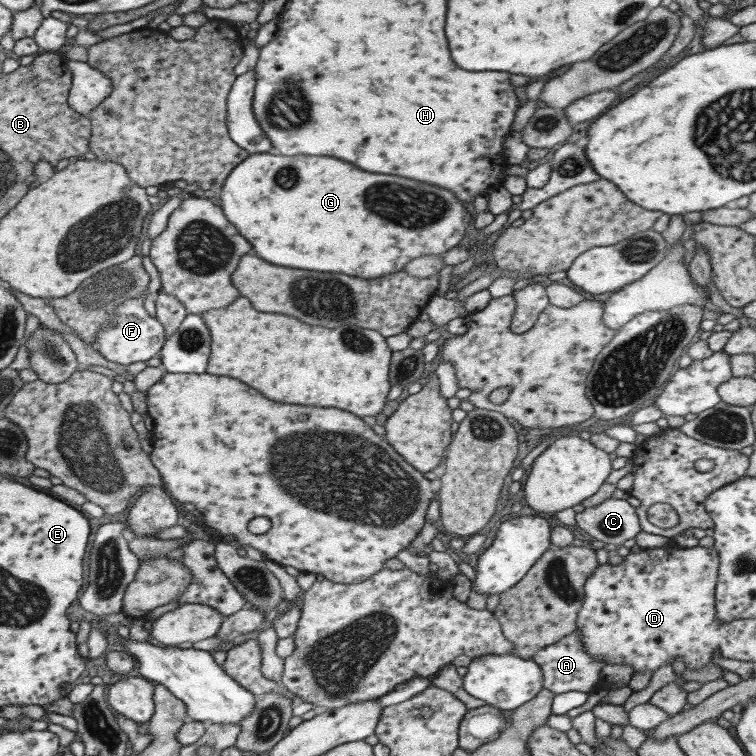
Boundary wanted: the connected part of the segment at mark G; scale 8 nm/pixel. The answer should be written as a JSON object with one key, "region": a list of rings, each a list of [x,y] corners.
{"region":[[[277,152],[250,153],[239,164],[229,171],[229,176],[225,177],[219,190],[219,204],[227,220],[237,228],[237,232],[251,242],[251,248],[257,258],[275,264],[275,266],[285,266],[285,268],[301,268],[301,270],[315,270],[315,272],[327,272],[345,274],[349,277],[361,279],[377,279],[385,275],[403,271],[405,264],[409,264],[413,258],[427,256],[427,254],[442,255],[450,248],[460,243],[460,240],[467,230],[467,225],[471,222],[469,212],[463,203],[454,197],[454,194],[447,189],[438,186],[429,186],[423,182],[399,178],[399,176],[389,176],[389,174],[371,174],[363,172],[347,162],[341,162],[337,158],[313,158],[313,156],[279,156]]]}

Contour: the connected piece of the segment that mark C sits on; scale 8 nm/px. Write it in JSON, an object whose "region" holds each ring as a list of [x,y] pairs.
{"region":[[[613,498],[575,513],[575,523],[579,530],[604,545],[621,546],[625,540],[633,539],[641,529],[633,506],[626,500]]]}

